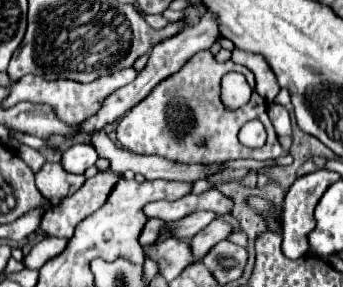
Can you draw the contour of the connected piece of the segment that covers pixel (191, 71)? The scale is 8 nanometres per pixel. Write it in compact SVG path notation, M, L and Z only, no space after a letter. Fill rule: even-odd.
M210 50L198 52L178 74L160 82L148 98L138 102L130 112L122 118L122 128L118 130L118 142L138 154L158 154L168 160L186 162L186 164L212 164L212 162L226 162L238 158L254 158L254 160L270 160L288 156L288 150L280 146L276 140L276 132L272 122L266 114L266 100L254 90L254 74L234 62L218 62ZM228 72L240 72L246 76L248 84L252 86L252 98L248 104L240 106L238 110L230 110L222 104L220 98L220 82L222 76ZM248 120L260 120L268 132L268 140L264 148L246 148L238 140L238 130ZM204 140L206 144L198 148L198 142Z

